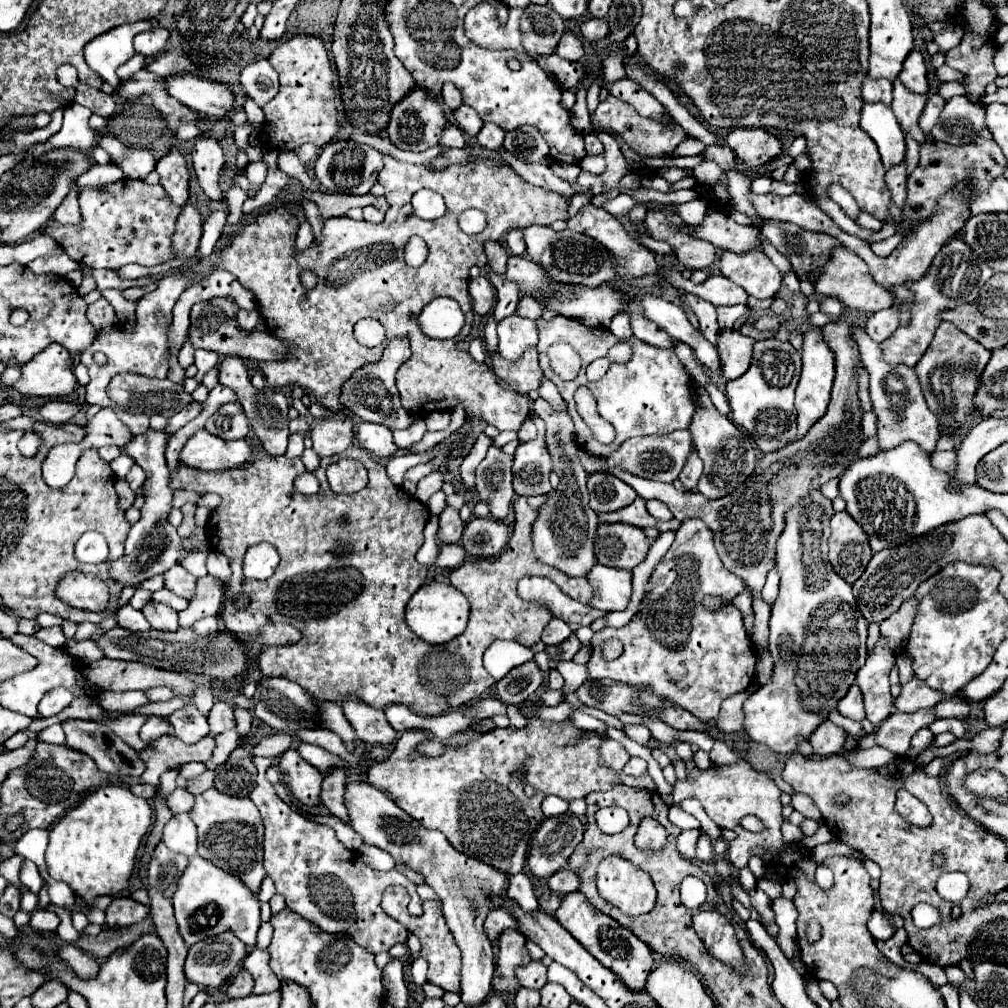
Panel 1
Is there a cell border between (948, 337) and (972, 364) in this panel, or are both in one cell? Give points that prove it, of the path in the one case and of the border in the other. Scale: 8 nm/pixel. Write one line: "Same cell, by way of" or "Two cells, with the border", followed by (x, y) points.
Same cell, by way of (970, 365)

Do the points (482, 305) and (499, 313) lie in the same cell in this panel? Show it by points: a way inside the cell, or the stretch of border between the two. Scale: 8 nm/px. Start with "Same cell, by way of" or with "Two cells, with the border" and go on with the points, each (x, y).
Two cells, with the border (483, 273), (486, 274), (496, 289), (496, 304), (494, 304), (494, 310), (492, 310), (491, 314)

